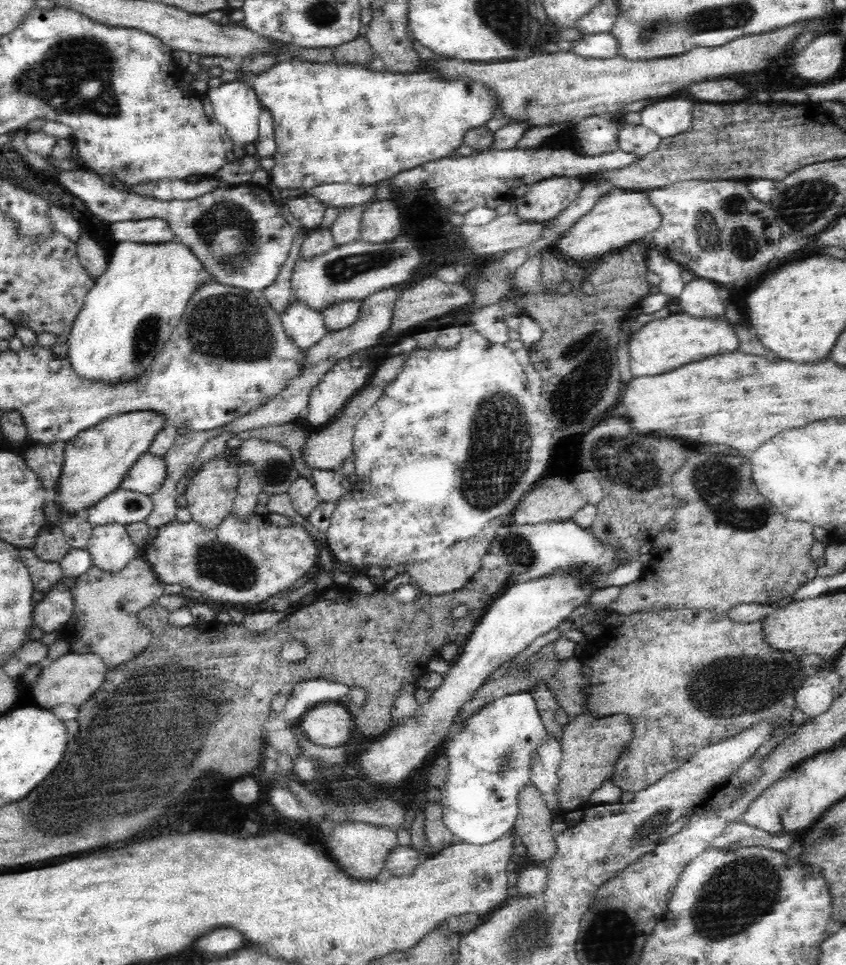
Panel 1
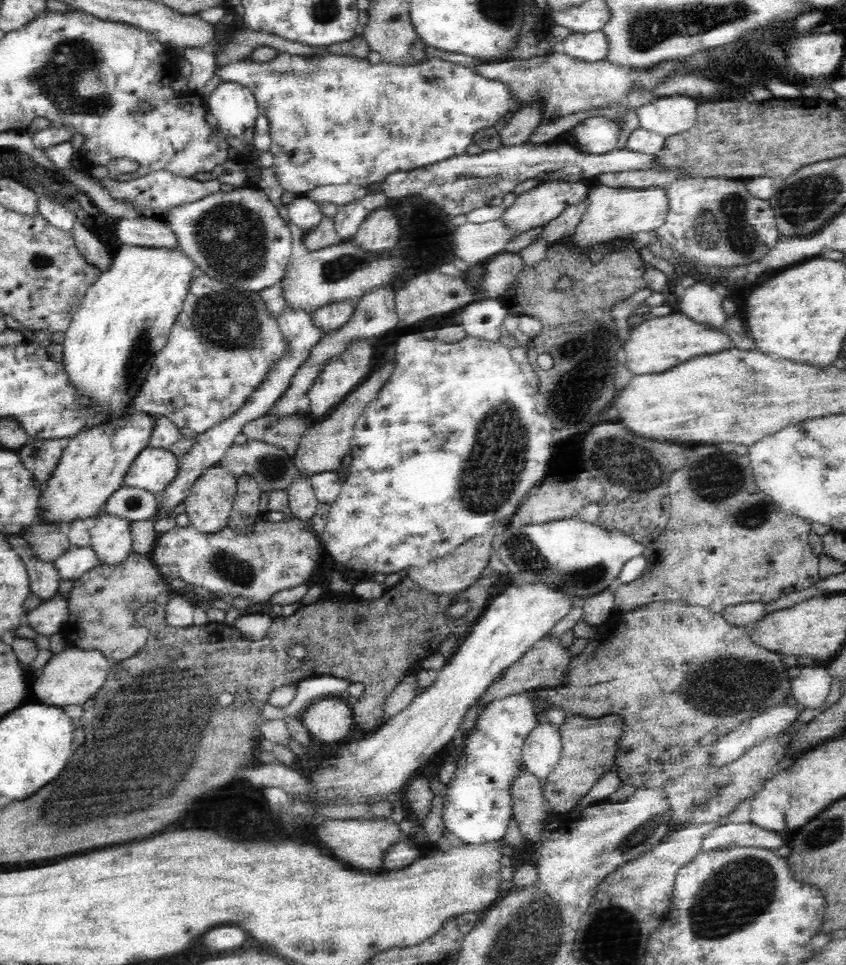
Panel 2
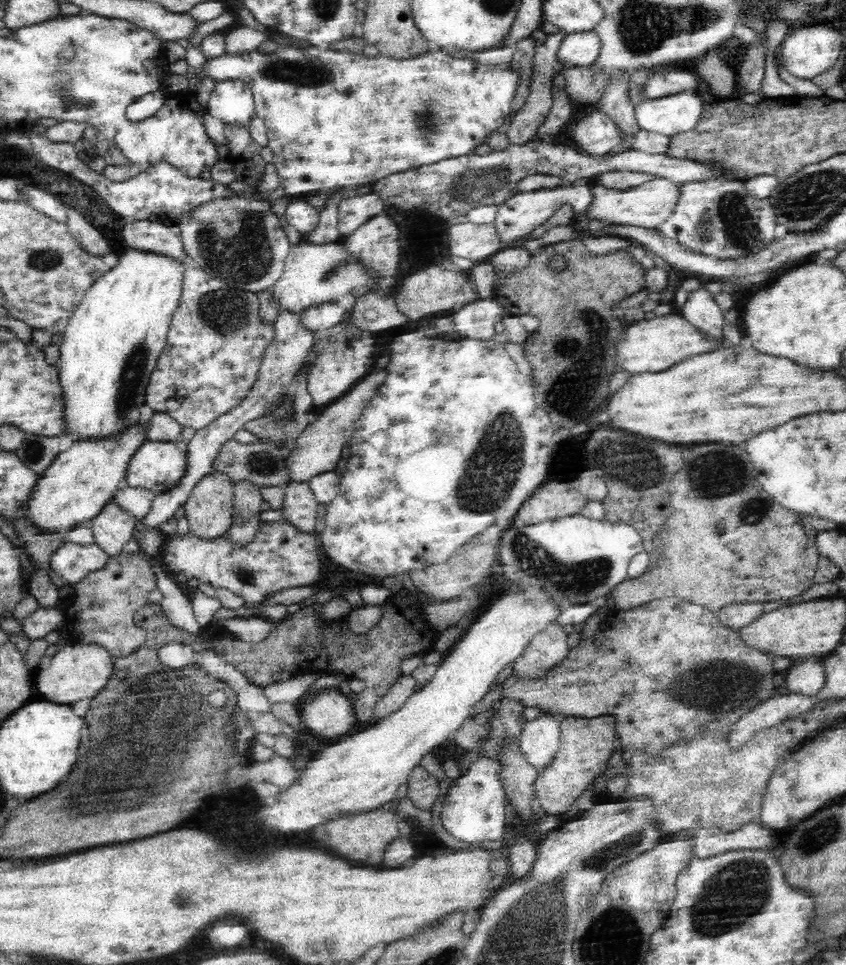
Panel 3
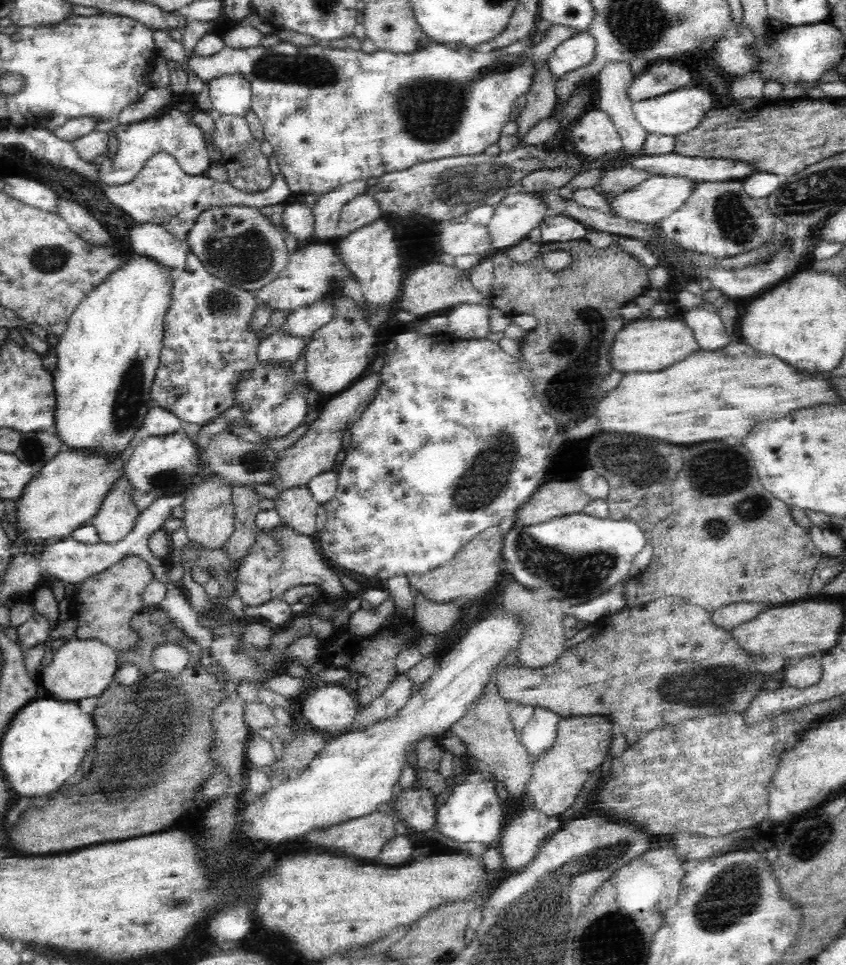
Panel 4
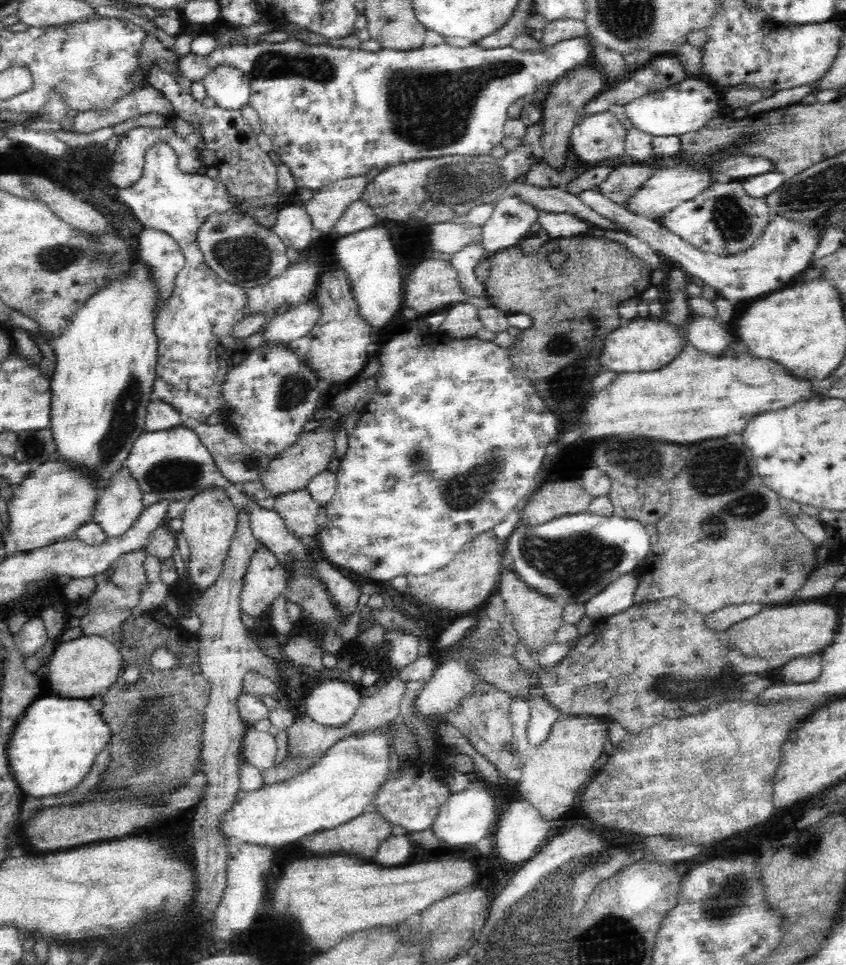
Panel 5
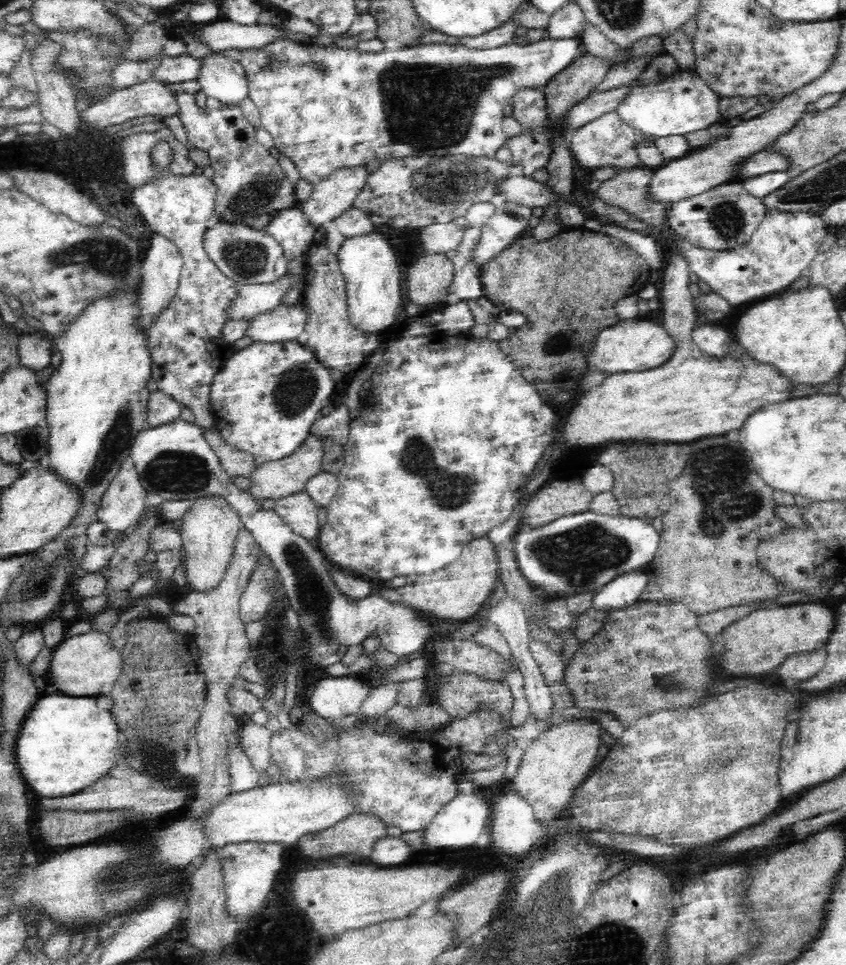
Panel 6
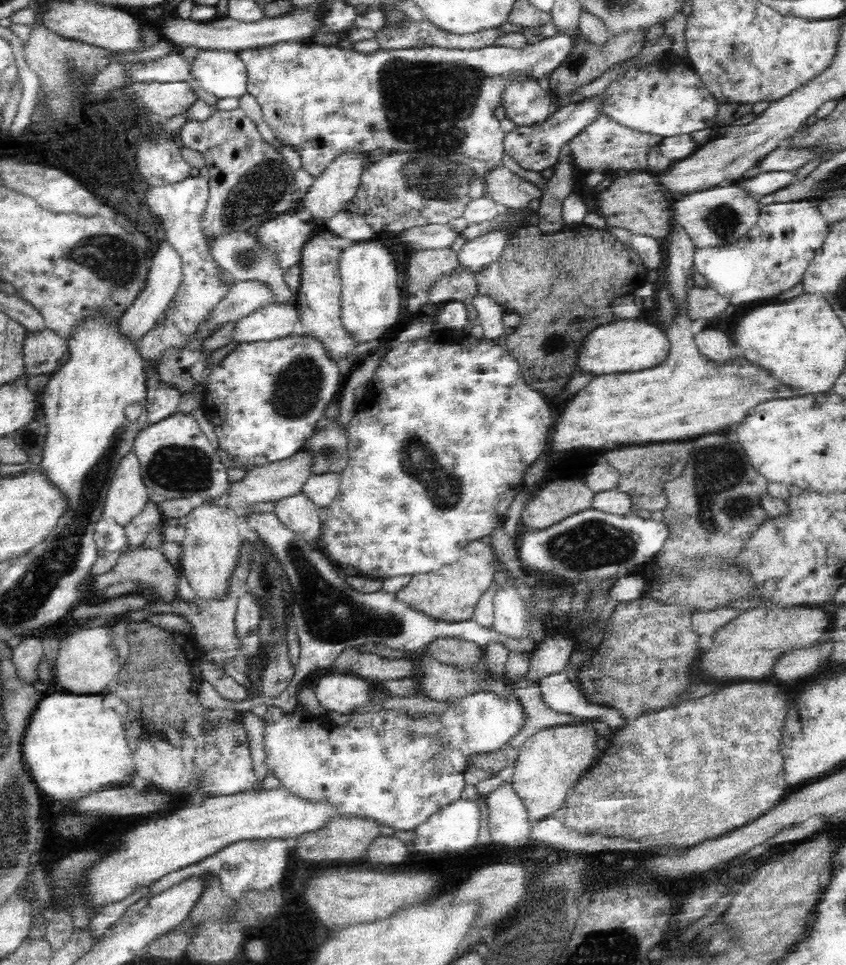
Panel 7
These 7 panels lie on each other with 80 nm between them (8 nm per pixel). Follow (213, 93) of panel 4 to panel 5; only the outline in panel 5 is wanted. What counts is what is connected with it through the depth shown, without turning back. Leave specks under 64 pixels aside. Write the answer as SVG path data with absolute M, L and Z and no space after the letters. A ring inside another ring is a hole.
M219 63L201 80L207 96L214 98L215 105L226 110L242 110L249 104L250 79L238 67Z

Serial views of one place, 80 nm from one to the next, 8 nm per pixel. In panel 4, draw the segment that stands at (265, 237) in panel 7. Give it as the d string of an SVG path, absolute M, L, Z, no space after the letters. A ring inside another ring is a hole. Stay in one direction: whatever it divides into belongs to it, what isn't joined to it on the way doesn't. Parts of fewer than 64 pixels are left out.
M288 203L284 208L280 226L296 237L298 246L307 245L312 242L315 229L314 213L305 203Z

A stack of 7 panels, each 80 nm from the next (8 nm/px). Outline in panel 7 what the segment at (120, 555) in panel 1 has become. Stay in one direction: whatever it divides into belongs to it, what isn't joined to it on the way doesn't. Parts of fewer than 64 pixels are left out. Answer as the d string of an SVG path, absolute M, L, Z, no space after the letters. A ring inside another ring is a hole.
M130 450L115 470L112 484L106 495L103 516L113 518L120 526L140 514L148 502L148 488L141 476L141 466L136 453Z

